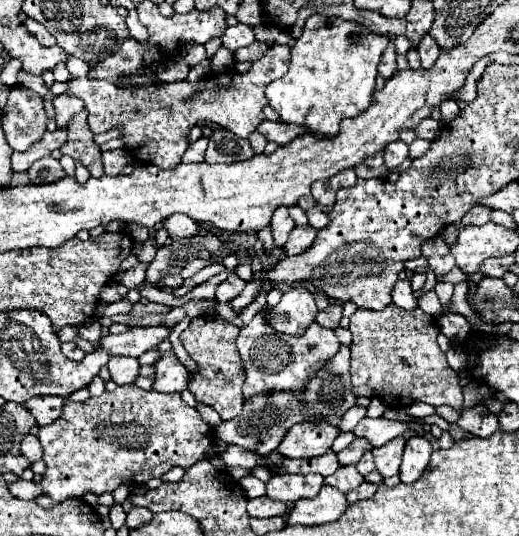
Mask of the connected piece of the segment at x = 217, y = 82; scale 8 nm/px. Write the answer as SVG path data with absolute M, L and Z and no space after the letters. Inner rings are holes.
M270 45L262 59L254 61L250 71L240 75L236 69L224 73L208 73L204 81L190 85L186 81L168 83L166 87L148 87L148 89L120 89L108 81L90 81L68 79L66 87L70 95L84 101L88 109L88 125L94 133L108 131L110 127L120 125L126 151L138 163L152 163L162 169L172 169L180 163L188 147L188 131L200 121L218 123L228 127L238 137L248 137L262 121L262 109L268 105L264 87L274 79L286 75L290 65L290 47L288 45ZM200 91L200 97L194 101L184 101L192 93Z

